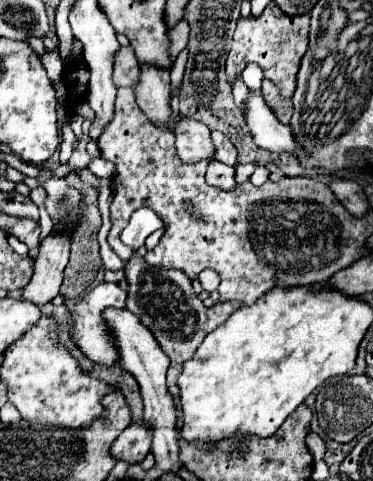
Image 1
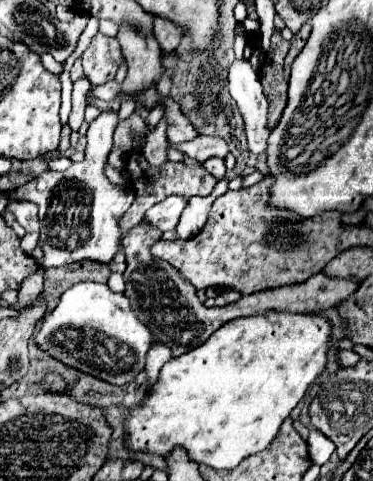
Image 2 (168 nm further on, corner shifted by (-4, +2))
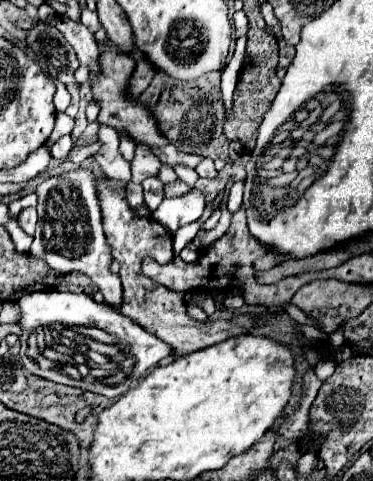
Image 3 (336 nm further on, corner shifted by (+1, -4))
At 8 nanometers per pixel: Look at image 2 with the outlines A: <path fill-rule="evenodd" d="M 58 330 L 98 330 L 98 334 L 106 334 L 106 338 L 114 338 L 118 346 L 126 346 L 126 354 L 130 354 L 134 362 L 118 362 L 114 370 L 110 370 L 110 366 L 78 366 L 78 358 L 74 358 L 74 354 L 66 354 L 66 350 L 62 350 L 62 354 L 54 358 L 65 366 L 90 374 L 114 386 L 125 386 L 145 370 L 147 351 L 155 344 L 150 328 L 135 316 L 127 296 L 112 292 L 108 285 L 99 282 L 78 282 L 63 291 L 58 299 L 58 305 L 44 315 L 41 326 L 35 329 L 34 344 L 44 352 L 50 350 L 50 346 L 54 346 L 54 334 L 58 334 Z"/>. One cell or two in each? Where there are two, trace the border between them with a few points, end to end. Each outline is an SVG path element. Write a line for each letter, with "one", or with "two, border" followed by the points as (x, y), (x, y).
A: one

